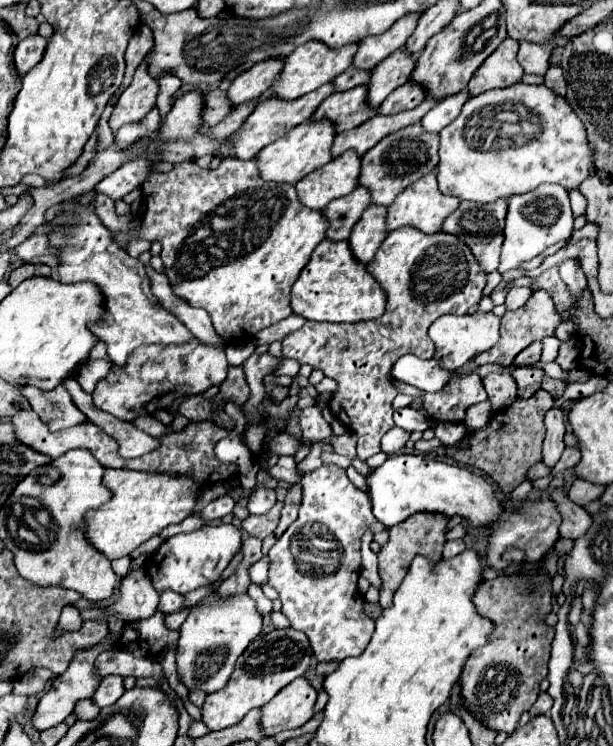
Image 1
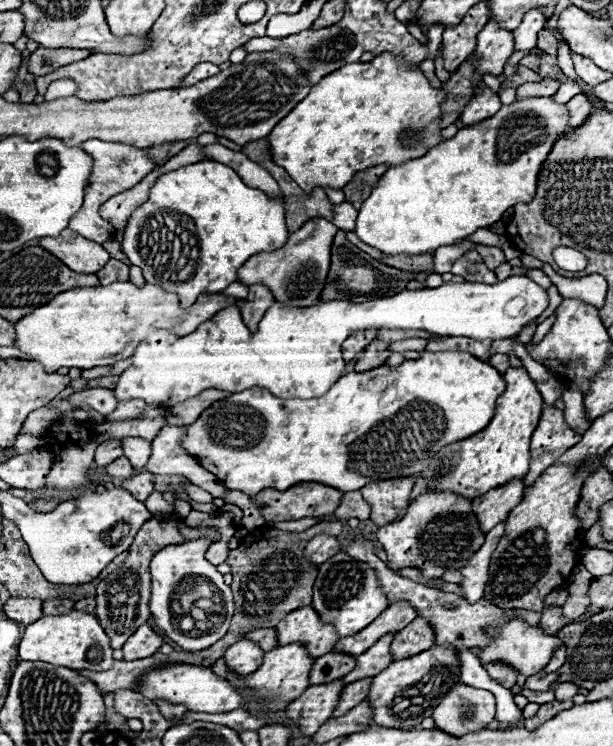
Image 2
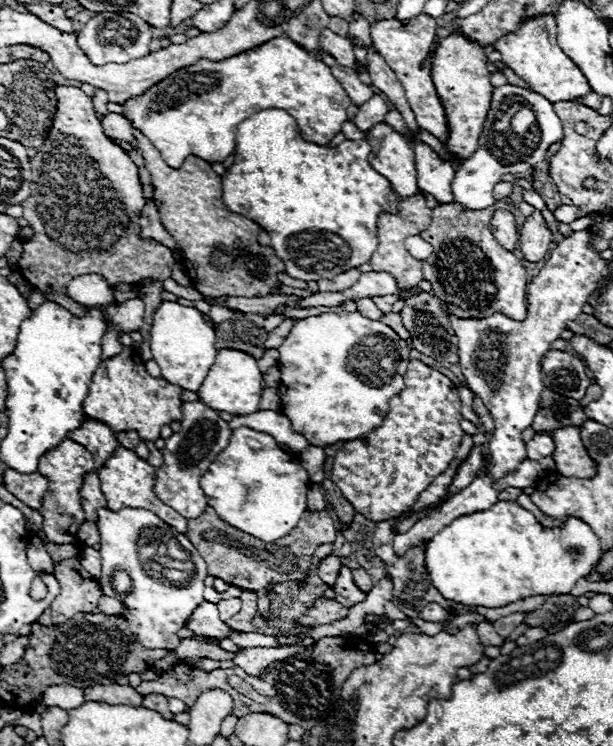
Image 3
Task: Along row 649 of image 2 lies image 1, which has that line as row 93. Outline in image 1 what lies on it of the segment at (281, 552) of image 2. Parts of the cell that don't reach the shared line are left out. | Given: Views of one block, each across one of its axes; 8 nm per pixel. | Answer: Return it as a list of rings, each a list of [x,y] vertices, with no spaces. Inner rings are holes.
[[[218,88],[206,90],[204,122],[208,122],[210,126],[216,126],[216,124],[222,122],[230,112],[232,112],[232,104],[230,104],[226,92],[222,92],[222,90],[218,90]]]

